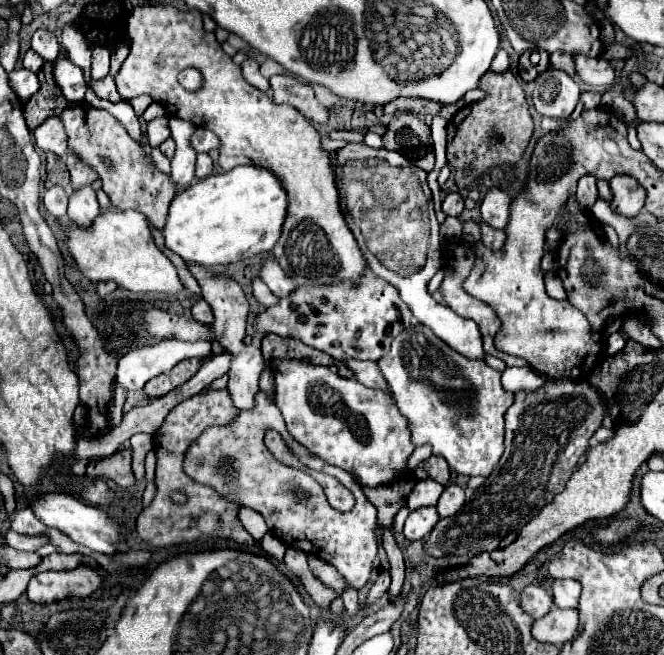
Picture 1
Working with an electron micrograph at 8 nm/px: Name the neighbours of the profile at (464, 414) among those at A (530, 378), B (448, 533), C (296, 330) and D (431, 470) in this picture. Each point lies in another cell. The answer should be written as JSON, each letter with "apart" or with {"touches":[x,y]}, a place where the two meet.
{"A":{"touches":[502,386]},"B":{"touches":[504,436]},"C":{"touches":[393,341]},"D":{"touches":[445,460]}}

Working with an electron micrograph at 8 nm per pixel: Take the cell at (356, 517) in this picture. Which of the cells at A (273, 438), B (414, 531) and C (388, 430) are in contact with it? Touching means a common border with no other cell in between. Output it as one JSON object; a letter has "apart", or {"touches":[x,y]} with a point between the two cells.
{"A":{"touches":[287,446]},"B":"apart","C":{"touches":[307,448]}}

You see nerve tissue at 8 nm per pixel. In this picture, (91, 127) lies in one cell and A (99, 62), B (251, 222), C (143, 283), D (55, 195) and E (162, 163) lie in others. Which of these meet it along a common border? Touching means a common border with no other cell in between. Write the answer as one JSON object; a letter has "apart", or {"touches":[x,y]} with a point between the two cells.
{"A":"apart","B":{"touches":[168,210]},"C":{"touches":[132,209]},"D":"apart","E":{"touches":[155,165]}}

